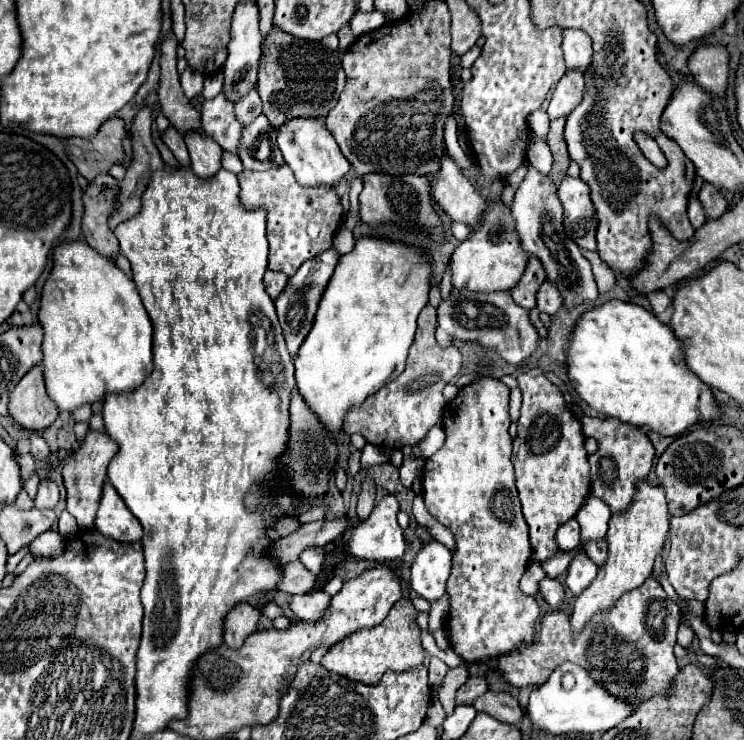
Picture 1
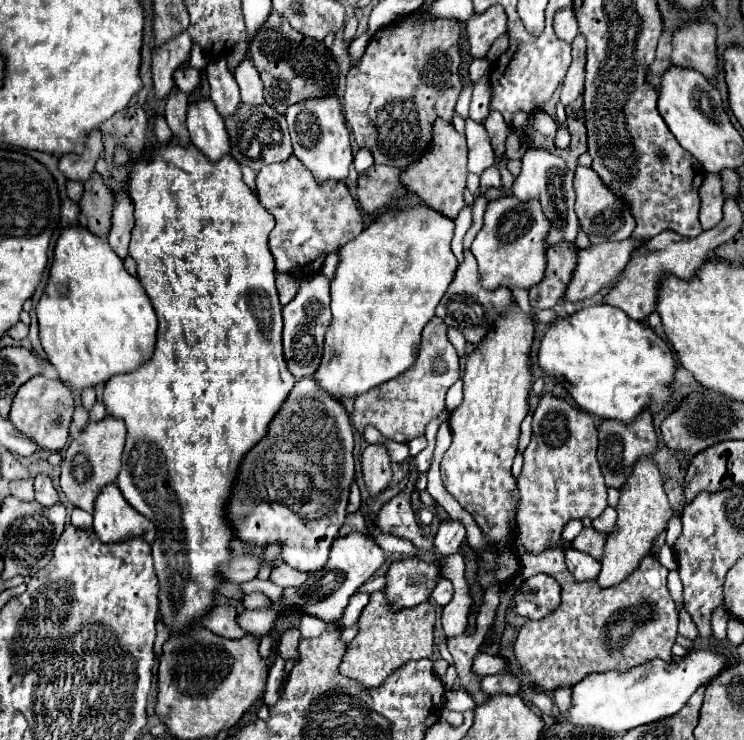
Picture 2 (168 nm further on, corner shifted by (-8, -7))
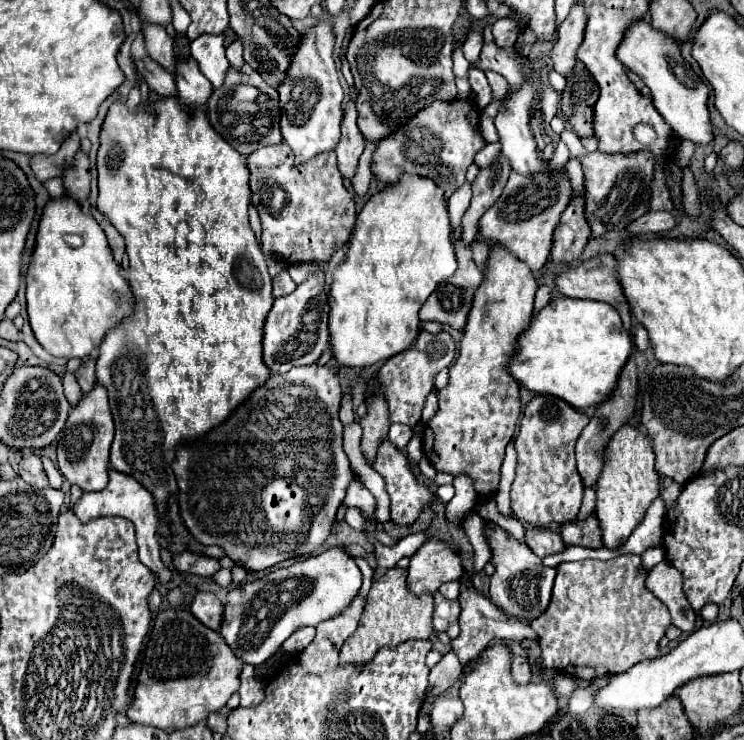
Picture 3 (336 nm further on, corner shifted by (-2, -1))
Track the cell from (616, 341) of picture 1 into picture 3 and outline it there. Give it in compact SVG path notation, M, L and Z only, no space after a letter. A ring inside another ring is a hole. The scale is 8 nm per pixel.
M555 298L533 318L527 332L519 336L517 354L509 370L521 386L539 394L559 396L573 408L583 410L611 398L619 374L633 352L633 336L623 328L613 306L595 300Z

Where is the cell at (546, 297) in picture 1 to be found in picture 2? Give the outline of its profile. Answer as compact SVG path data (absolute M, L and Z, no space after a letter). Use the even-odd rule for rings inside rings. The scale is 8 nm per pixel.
M627 238L621 242L605 242L579 250L579 264L565 296L569 300L583 300L599 292L603 286L613 284L627 266L631 252L643 242L643 238Z

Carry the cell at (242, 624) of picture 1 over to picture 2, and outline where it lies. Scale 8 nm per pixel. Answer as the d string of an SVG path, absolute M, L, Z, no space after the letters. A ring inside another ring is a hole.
M223 604L223 606L215 606L209 612L209 616L205 616L205 620L201 620L201 624L207 630L211 630L223 638L243 638L245 632L237 626L235 616L237 616L237 610L229 604Z

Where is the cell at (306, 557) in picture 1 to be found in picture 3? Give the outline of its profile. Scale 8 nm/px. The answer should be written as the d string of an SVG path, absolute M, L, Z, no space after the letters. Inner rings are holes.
M297 366L287 374L271 374L265 386L255 390L219 430L211 430L195 446L183 446L173 470L179 484L181 518L189 532L205 546L217 544L225 548L229 558L253 570L265 570L289 558L309 556L319 550L331 534L335 514L355 478L349 458L343 452L343 426L339 422L341 398L343 390L337 368ZM261 526L269 542L265 548L261 548Z

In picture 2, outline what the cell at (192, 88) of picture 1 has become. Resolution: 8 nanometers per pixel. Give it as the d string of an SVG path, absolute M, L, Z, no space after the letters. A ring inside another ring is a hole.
M179 66L175 72L173 72L173 80L175 80L175 84L177 84L177 88L181 90L181 92L185 92L185 94L191 94L195 88L197 88L197 84L199 84L199 70L195 70L195 68L191 68L191 66Z

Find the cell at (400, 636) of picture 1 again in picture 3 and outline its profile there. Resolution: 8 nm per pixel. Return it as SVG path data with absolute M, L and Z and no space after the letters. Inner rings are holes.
M391 568L379 580L371 584L371 590L365 600L359 628L347 638L339 652L339 664L367 664L375 658L379 648L395 648L407 640L427 640L433 632L431 614L433 614L433 596L421 594L413 596L405 584L405 570Z

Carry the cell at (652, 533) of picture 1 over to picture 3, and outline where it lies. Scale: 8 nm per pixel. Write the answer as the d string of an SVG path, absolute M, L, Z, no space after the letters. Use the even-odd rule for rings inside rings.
M631 424L623 426L609 442L609 450L605 452L607 462L599 478L597 488L597 508L595 516L599 520L603 546L609 550L617 550L625 544L631 532L641 524L647 508L655 498L659 498L659 474L655 472L655 454L651 450L651 442L645 434L641 434Z

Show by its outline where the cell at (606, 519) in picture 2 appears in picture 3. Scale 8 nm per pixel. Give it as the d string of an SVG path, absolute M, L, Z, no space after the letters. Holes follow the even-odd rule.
M587 488L587 490L585 490L585 496L583 496L583 506L581 506L579 516L577 516L575 522L585 520L587 516L593 514L593 510L595 510L595 490L593 490L593 488Z

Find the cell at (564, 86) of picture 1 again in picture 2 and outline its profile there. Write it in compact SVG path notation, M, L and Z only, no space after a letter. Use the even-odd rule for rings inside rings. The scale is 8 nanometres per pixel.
M577 34L571 46L573 46L573 62L567 70L561 88L561 102L565 106L571 104L583 92L583 82L585 82L585 36Z

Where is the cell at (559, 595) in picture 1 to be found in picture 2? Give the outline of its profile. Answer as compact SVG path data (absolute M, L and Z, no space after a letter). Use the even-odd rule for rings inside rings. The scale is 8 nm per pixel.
M535 574L519 584L513 596L515 616L541 620L551 614L561 602L561 588L549 574Z

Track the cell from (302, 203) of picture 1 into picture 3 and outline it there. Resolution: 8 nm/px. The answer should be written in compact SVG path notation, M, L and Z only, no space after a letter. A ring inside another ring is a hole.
M281 142L255 150L247 162L251 172L251 202L257 206L263 226L263 254L279 258L289 266L307 260L327 262L347 242L355 226L355 200L343 184L335 152L319 154L311 162L295 166L291 148Z

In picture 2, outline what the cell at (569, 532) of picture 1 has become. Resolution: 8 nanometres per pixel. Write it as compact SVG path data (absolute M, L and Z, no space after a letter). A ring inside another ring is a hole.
M563 546L549 548L545 552L525 552L521 556L521 574L519 578L527 578L527 572L545 572L553 576L561 584L561 604L555 612L541 620L527 620L519 636L515 640L515 654L521 670L529 674L529 678L541 690L555 690L559 686L573 686L577 680L585 678L589 672L625 672L637 664L645 664L653 658L671 660L671 646L677 638L677 606L667 588L667 568L663 568L655 556L645 556L637 570L631 572L629 580L615 584L613 588L601 588L597 580L573 580L573 574L565 568L563 562Z

